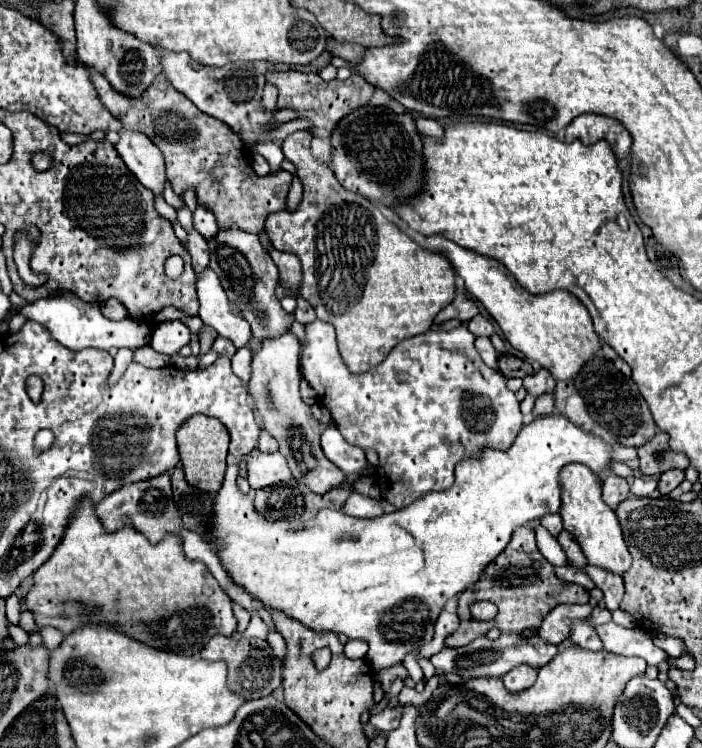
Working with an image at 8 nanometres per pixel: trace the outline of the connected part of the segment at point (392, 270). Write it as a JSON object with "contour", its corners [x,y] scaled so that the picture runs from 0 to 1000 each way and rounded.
{"contour":[[[420,176],[403,187],[403,206],[417,217],[432,246],[432,267],[420,283],[400,281],[383,286],[377,294],[377,310],[389,329],[426,342],[432,353],[432,380],[426,393],[449,412],[454,428],[469,430],[480,441],[483,471],[494,492],[500,497],[520,497],[543,487],[566,457],[597,449],[617,436],[620,422],[648,398],[648,361],[634,342],[600,332],[557,299],[520,262],[486,251],[472,225],[446,211],[440,193],[440,176]]]}

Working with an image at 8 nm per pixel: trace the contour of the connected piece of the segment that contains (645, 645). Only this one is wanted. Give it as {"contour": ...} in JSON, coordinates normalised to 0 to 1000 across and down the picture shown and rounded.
{"contour":[[[876,832],[859,834],[848,840],[865,872],[887,874],[887,877],[913,877],[922,888],[936,890],[942,882],[950,882],[950,874],[936,866],[927,850],[910,840],[887,840]]]}

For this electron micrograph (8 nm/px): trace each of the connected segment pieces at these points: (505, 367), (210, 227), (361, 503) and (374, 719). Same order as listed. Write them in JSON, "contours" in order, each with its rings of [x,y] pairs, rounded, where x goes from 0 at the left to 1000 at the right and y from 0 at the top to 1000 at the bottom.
{"contours":[[[[725,473],[711,479],[711,495],[714,495],[714,500],[719,505],[748,505],[748,503],[754,503],[759,497],[754,484],[739,481],[734,476],[725,476]]],[[[281,275],[278,286],[275,286],[275,297],[278,297],[278,307],[292,318],[292,321],[301,321],[309,316],[309,297],[306,297],[306,289],[295,281],[295,278],[286,278]]],[[[503,658],[494,666],[489,684],[497,690],[509,690],[509,693],[540,693],[548,687],[546,679],[540,676],[540,668],[520,666],[517,660],[509,660],[509,658]]],[[[548,944],[543,952],[528,955],[526,965],[537,976],[543,976],[543,979],[557,979],[557,976],[563,976],[568,971],[571,955],[574,955],[574,947],[571,944]]]]}

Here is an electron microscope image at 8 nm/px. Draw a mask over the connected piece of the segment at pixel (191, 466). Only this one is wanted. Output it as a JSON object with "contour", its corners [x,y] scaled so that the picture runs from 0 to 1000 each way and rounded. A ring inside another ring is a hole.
{"contour":[[[275,556],[275,561],[264,564],[261,572],[252,578],[252,594],[266,644],[289,658],[309,658],[318,650],[321,610],[326,594],[326,580],[321,578],[321,570],[309,559]]]}

